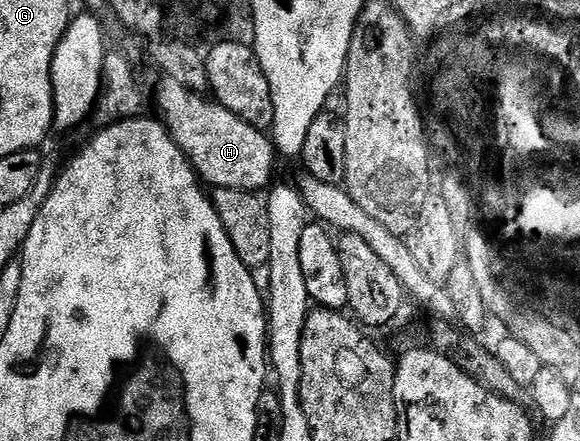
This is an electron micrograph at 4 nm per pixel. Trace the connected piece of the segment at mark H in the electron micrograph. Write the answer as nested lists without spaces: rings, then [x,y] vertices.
[[[166,76],[162,80],[154,92],[154,104],[162,114],[168,134],[195,168],[197,177],[212,188],[242,188],[253,192],[265,189],[270,184],[276,157],[272,140],[213,99],[204,100],[203,95],[188,90],[173,78]]]

